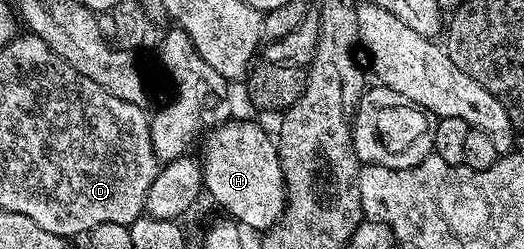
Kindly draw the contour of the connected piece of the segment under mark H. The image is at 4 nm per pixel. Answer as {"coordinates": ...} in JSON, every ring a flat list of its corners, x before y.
{"coordinates":[[232,119,223,125,210,130,202,138,203,157,201,164,203,171,203,189,206,196,211,196,228,218,234,219,240,226,248,225,251,229,266,231,272,229,279,222,279,216,287,206,287,188,283,185,283,172,281,171,281,159,279,158,279,146,259,125,251,121,238,121]]}

